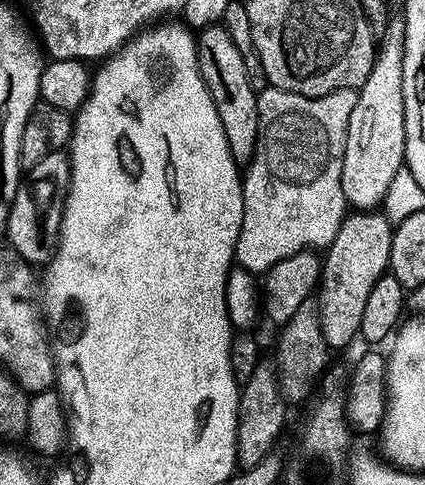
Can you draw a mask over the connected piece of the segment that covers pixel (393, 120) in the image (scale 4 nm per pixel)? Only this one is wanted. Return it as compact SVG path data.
M401 18L390 19L385 26L385 34L380 37L379 51L373 60L373 69L367 82L357 93L355 110L347 126L347 138L343 141L343 194L346 205L357 210L373 210L384 205L387 186L391 178L402 168L405 162L405 115L403 114L403 50L405 49L405 21Z

